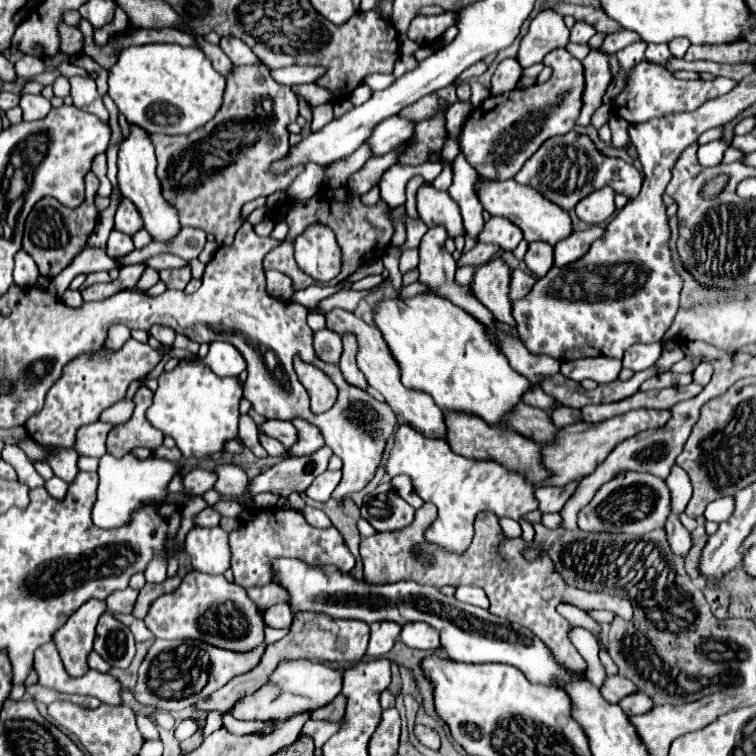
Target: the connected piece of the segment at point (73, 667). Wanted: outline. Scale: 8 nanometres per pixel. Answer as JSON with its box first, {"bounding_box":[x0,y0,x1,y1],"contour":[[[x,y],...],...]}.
{"bounding_box":[54,600,106,676],"contour":[[[88,600],[54,634],[54,642],[58,646],[64,670],[70,676],[84,676],[88,672],[86,656],[92,650],[96,622],[104,612],[106,612],[106,602]]]}

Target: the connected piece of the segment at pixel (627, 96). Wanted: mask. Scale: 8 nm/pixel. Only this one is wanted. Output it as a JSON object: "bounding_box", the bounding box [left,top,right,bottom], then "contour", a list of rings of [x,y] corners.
{"bounding_box":[614,60,736,124],"contour":[[[644,60],[630,70],[624,90],[614,100],[614,112],[616,112],[616,116],[624,118],[628,124],[642,124],[642,122],[648,122],[656,116],[696,110],[696,108],[700,108],[700,104],[704,104],[712,98],[718,98],[722,94],[728,94],[728,90],[732,90],[734,86],[736,86],[736,82],[730,78],[716,78],[712,82],[678,80],[666,68]]]}

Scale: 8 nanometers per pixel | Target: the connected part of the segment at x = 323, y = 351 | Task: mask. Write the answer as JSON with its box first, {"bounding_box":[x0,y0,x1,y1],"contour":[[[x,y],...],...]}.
{"bounding_box":[314,328,342,366],"contour":[[[326,328],[318,330],[314,332],[314,350],[320,360],[338,366],[342,356],[342,340],[336,332],[328,332]]]}

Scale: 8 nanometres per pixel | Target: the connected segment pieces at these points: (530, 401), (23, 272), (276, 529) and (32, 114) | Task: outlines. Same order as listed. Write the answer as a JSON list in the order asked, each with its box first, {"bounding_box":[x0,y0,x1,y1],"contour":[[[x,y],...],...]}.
[{"bounding_box":[522,388,554,410],"contour":[[[530,388],[528,392],[524,392],[524,398],[522,398],[522,402],[524,404],[528,404],[528,406],[536,406],[536,408],[542,408],[542,410],[550,410],[552,406],[554,406],[554,398],[552,396],[548,396],[542,388]]]},{"bounding_box":[14,250,34,286],"contour":[[[20,250],[16,254],[16,266],[14,266],[14,282],[18,286],[32,286],[34,284],[34,260],[28,256],[28,252]]]},{"bounding_box":[230,508,354,588],"contour":[[[280,508],[262,509],[256,512],[250,522],[246,522],[236,532],[230,534],[230,548],[232,548],[232,572],[236,584],[250,588],[250,586],[264,586],[272,582],[270,560],[274,556],[284,558],[300,558],[306,564],[322,564],[322,566],[336,566],[344,572],[354,568],[354,556],[344,544],[340,532],[332,526],[326,530],[312,528],[306,518],[296,510],[280,510]]]},{"bounding_box":[20,94,52,122],"contour":[[[24,94],[20,98],[20,108],[24,110],[24,120],[32,122],[32,120],[42,120],[44,116],[48,116],[48,112],[52,110],[52,104],[44,96]]]}]

